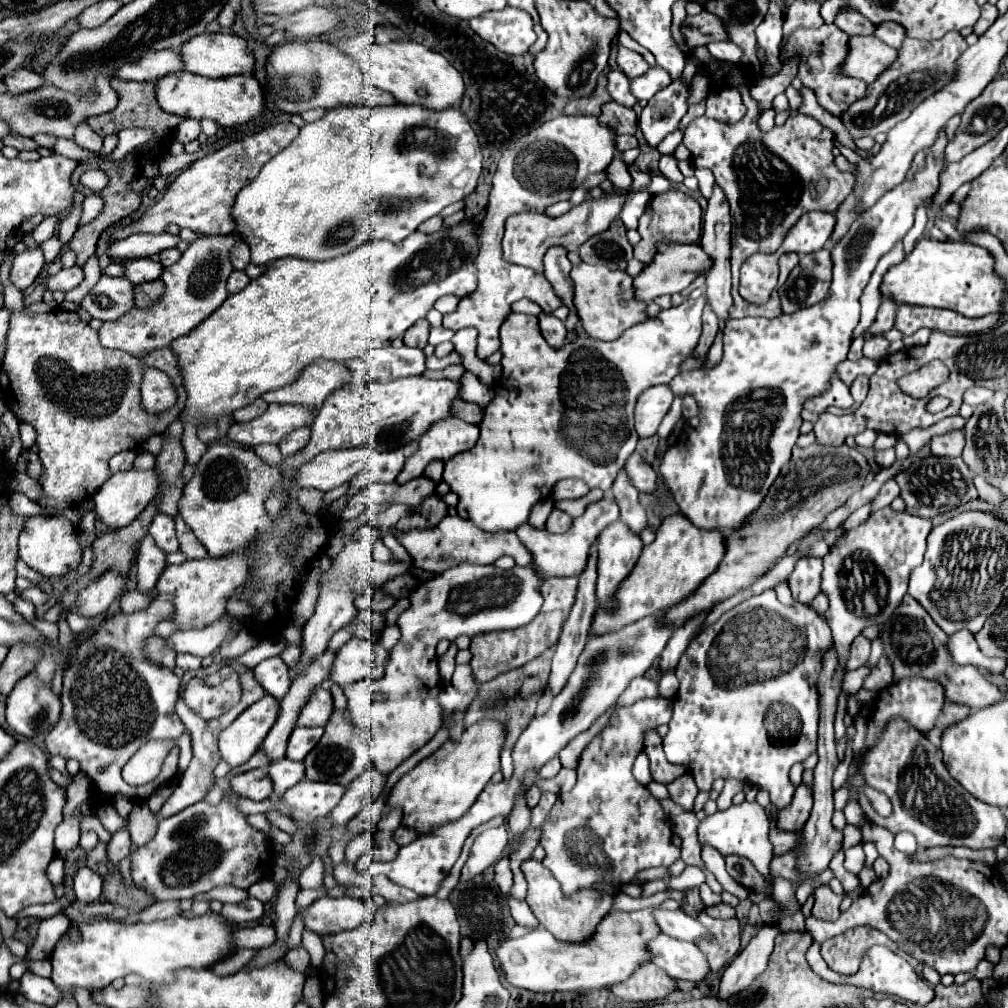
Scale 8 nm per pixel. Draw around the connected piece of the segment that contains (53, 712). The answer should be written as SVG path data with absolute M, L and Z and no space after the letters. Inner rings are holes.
M30 673L24 679L20 679L16 683L16 689L8 695L8 703L6 703L6 721L8 725L22 737L38 737L40 733L46 733L48 729L52 729L60 717L60 709L62 703L60 699L52 693L50 687L38 685L40 681Z

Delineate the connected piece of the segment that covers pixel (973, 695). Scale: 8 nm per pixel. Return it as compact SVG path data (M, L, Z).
M906 595L902 603L896 607L892 619L880 625L878 639L884 645L886 657L892 661L896 681L904 677L924 677L928 681L940 681L948 701L968 705L972 711L988 707L1002 699L1002 693L996 689L996 685L992 685L976 667L956 665L956 661L952 661L952 655L948 653L948 635L932 621L932 617L924 611L924 607L910 595Z

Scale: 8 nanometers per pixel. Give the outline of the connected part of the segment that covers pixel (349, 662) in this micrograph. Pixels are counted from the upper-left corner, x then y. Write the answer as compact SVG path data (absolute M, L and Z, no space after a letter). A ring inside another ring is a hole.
M352 637L336 653L336 661L334 661L330 679L338 685L346 685L346 683L356 683L360 679L368 679L368 677L374 677L374 679L382 677L382 673L378 671L378 665L376 665L374 647L366 639Z

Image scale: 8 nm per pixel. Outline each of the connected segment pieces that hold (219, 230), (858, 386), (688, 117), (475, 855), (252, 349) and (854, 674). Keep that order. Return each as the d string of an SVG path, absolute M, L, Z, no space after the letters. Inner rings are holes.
M290 121L266 127L254 135L248 135L240 141L234 141L220 151L194 161L170 183L164 197L154 203L140 221L130 223L126 227L118 227L112 233L112 239L126 239L132 233L160 233L166 225L176 223L178 227L188 227L202 235L226 235L234 233L232 207L236 195L242 187L246 187L262 169L262 165L278 155L294 137L298 135L298 127Z
M858 375L858 377L854 379L854 383L852 383L852 387L850 387L850 393L854 399L854 405L849 408L847 412L854 411L862 404L862 399L864 399L866 393L868 393L868 381L870 381L868 375Z
M702 99L700 103L696 103L696 105L690 105L688 113L684 115L684 121L680 121L680 127L684 129L692 119L696 119L696 117L700 117L700 115L704 115L704 99Z
M504 825L498 829L482 831L470 849L469 858L461 871L460 883L474 879L490 865L494 865L502 857L506 845L508 845L508 829Z
M464 221L450 229L442 227L432 235L416 231L400 243L372 239L348 255L330 261L278 259L270 263L262 277L250 281L240 293L230 295L200 323L200 329L172 341L174 353L180 355L184 387L188 391L186 419L194 425L216 421L220 415L252 403L262 393L292 383L314 359L322 357L344 363L346 359L362 357L368 349L390 345L392 339L426 317L440 297L456 295L462 299L476 289L476 253L480 253L478 223Z
M868 665L858 667L858 669L854 669L854 671L848 671L848 673L844 675L842 691L844 691L848 697L856 695L856 693L860 691L860 685L862 685L862 681L860 681L860 679L864 679L868 673L870 673L870 667L868 667Z

